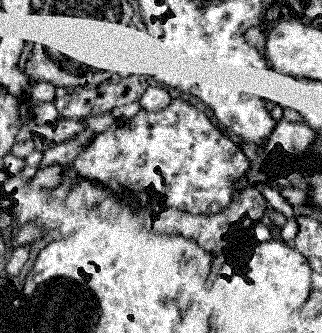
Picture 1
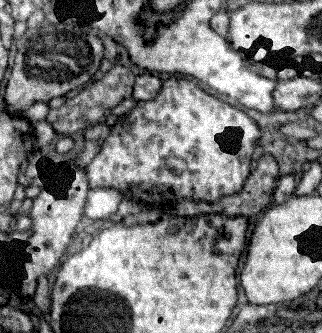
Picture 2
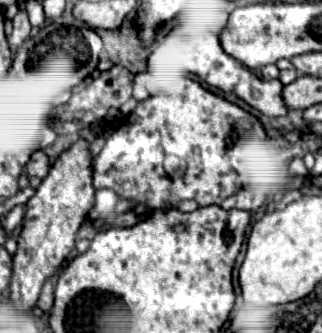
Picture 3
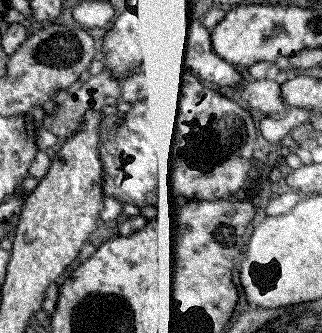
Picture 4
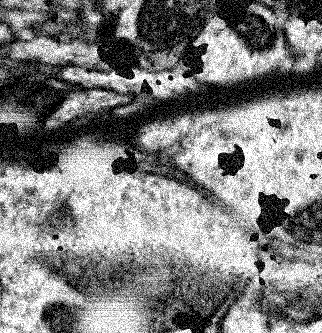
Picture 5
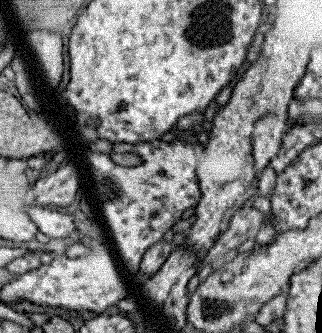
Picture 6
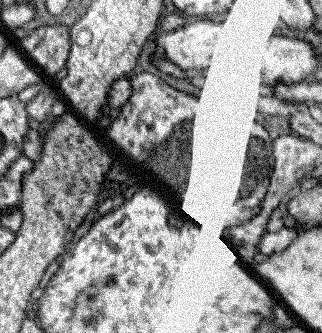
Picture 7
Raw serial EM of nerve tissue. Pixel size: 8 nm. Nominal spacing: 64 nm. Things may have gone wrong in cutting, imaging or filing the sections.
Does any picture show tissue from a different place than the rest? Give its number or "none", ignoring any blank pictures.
5

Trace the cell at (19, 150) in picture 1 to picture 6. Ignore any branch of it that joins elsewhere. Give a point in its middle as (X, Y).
(266, 181)

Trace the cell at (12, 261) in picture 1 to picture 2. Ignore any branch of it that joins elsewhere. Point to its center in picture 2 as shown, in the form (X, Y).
(41, 299)

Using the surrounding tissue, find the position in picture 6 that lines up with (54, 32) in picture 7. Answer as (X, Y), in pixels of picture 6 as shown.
(200, 331)

